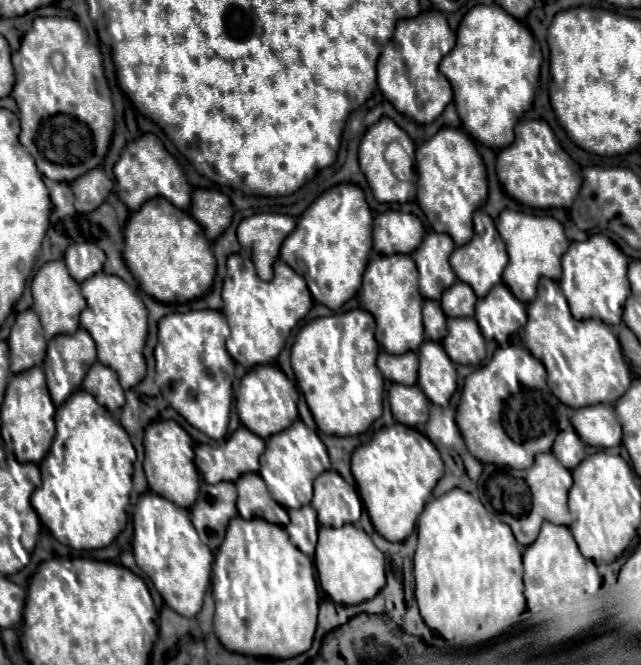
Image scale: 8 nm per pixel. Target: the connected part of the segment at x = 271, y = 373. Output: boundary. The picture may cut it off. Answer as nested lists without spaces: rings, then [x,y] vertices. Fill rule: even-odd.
[[[258,365],[242,377],[242,383],[240,383],[240,389],[236,395],[236,411],[246,429],[254,431],[262,439],[268,439],[270,435],[284,431],[286,427],[290,427],[290,423],[294,423],[298,419],[296,401],[298,401],[298,389],[282,373],[280,367]]]

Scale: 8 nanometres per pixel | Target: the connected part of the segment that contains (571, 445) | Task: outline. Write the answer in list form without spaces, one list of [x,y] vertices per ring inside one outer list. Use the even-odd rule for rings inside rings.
[[[572,429],[558,433],[558,437],[554,441],[554,447],[552,447],[552,453],[556,455],[556,459],[566,469],[574,469],[586,457],[584,443],[582,443],[582,439],[578,439],[576,431],[572,431]]]

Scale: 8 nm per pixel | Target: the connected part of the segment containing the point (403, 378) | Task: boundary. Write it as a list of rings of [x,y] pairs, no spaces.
[[[382,351],[378,355],[378,369],[382,375],[394,383],[416,385],[418,379],[418,357],[416,353],[408,351],[406,355],[390,355]]]

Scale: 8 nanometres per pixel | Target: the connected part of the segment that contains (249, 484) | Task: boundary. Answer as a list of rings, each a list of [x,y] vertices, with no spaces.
[[[246,473],[236,481],[238,489],[238,513],[244,519],[266,519],[268,523],[276,525],[288,525],[288,513],[284,507],[280,507],[268,493],[264,479],[258,473]]]

